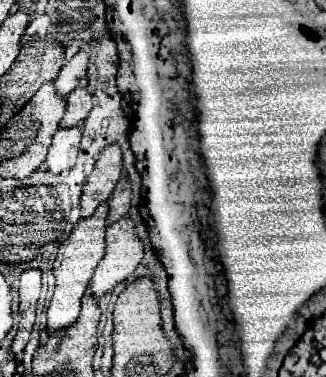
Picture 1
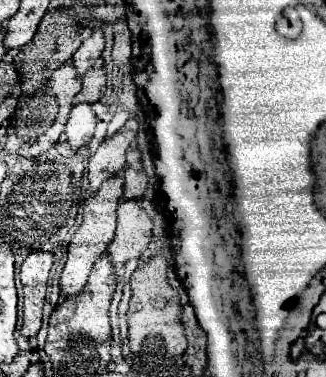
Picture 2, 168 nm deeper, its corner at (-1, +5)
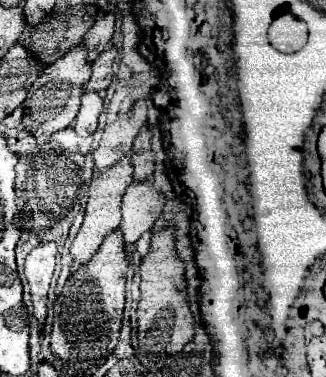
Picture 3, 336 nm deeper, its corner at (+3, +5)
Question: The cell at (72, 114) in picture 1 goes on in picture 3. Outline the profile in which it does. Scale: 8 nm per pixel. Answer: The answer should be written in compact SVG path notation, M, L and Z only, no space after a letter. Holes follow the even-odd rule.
M114 49L104 51L94 63L92 63L92 75L90 81L84 85L84 91L104 91L108 89L112 81L112 61L116 57Z

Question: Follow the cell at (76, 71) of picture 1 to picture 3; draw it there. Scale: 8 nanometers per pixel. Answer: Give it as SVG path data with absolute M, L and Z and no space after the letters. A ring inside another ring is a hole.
M102 15L92 29L86 33L82 45L88 49L88 61L92 63L102 51L106 51L106 45L110 43L110 37L114 33L114 15Z

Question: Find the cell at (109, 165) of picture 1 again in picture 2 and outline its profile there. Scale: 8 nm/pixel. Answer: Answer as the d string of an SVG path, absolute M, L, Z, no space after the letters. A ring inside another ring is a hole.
M130 117L120 131L116 131L112 137L100 143L98 151L90 157L88 163L88 179L90 179L90 191L98 191L100 183L108 177L118 175L124 169L126 163L126 149L134 143L138 133L138 119Z

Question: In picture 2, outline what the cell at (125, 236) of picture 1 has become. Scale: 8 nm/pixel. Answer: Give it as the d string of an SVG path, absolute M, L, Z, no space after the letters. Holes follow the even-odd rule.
M136 199L122 201L118 205L118 229L116 229L116 237L114 237L112 245L108 247L106 255L112 257L114 265L122 265L122 263L126 263L132 257L140 257L146 251L150 239L152 239L152 219L146 215L144 207Z

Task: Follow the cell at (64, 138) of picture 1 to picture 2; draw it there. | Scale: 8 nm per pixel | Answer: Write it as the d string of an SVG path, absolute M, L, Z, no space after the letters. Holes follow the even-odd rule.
M80 103L72 109L70 119L66 123L66 135L72 149L80 149L88 145L96 127L96 115L92 111L92 103Z

